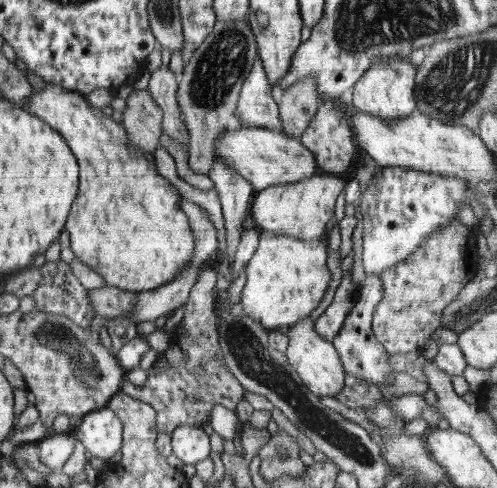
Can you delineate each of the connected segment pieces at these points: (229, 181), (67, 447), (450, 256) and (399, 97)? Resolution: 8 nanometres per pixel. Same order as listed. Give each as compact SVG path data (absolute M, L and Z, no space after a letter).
M215 160L208 176L214 181L221 202L230 256L229 268L232 270L233 257L244 230L242 221L251 202L250 196L256 191L246 178L235 172L232 167L228 167L223 160Z
M72 432L45 436L37 443L40 461L55 471L62 469L76 448L76 440Z
M459 219L448 221L448 225L442 225L441 229L434 229L432 233L428 233L426 244L421 244L411 256L379 274L384 282L382 283L384 297L376 305L371 325L378 342L388 353L399 355L417 351L422 354L424 344L431 339L430 336L435 330L440 329L440 324L442 324L440 318L442 318L442 312L446 306L456 300L463 288L471 284L474 275L476 275L478 258L474 254L467 254L472 250L472 246L475 246L475 233L474 228L468 229L468 226Z
M384 58L382 62L370 66L356 81L350 93L350 102L361 112L382 121L398 121L402 117L411 116L417 110L414 99L415 72L416 67L410 58Z

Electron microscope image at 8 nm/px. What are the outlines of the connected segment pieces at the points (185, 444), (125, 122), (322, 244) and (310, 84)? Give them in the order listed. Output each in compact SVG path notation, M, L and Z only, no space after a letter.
M193 425L175 428L171 433L171 445L174 454L184 464L195 465L200 460L208 458L212 452L209 435L202 427Z
M134 88L125 101L121 126L128 141L140 151L154 154L162 135L163 111L148 88Z
M261 230L259 246L245 266L246 283L241 292L241 313L248 315L265 329L296 324L309 316L322 302L332 274L328 269L329 244L325 235L310 242L284 234Z
M306 75L286 87L278 104L283 123L282 132L298 139L315 116L321 99L318 97L318 83L314 75Z

